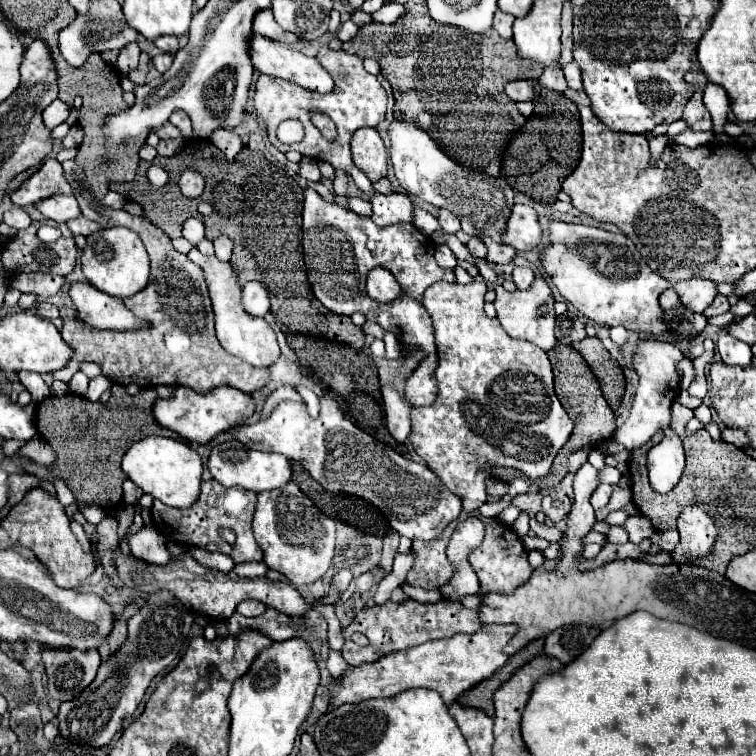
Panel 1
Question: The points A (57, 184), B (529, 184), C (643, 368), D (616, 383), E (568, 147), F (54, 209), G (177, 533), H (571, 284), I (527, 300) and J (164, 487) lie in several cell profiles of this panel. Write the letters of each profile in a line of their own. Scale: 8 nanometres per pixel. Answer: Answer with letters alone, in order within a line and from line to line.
A
B E
C
D
F
G
H
I
J

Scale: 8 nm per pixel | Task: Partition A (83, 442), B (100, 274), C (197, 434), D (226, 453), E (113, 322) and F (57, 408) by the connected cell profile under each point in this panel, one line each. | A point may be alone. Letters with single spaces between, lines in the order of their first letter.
A F
B
C
D
E

